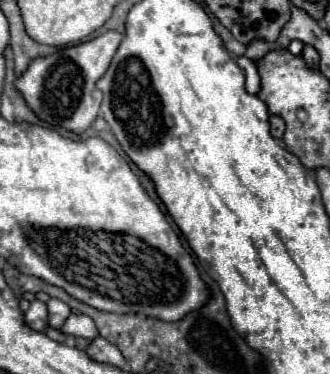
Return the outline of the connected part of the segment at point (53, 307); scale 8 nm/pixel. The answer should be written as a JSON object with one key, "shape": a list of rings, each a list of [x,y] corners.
{"shape":[[[49,299],[47,302],[48,325],[53,329],[61,329],[65,319],[69,317],[69,307],[61,299]]]}

